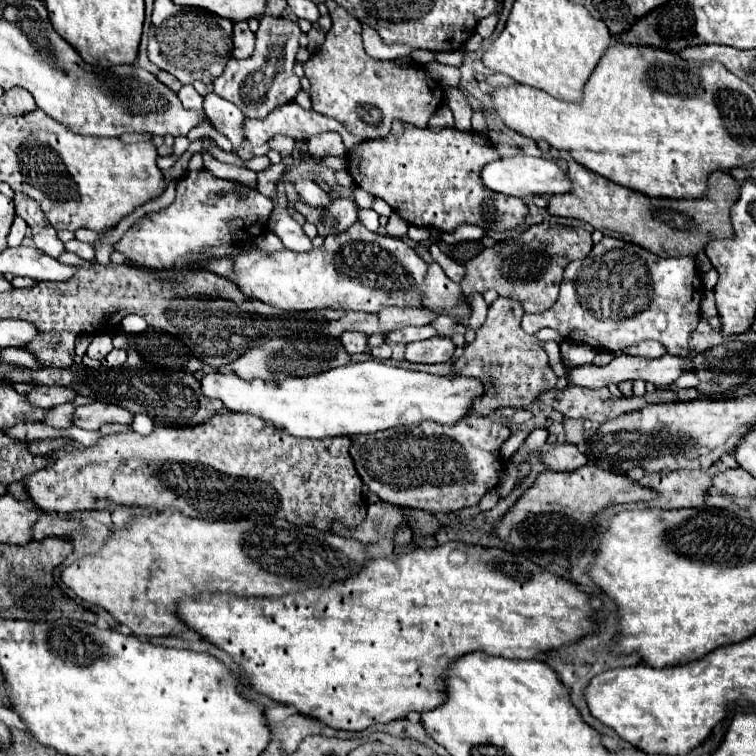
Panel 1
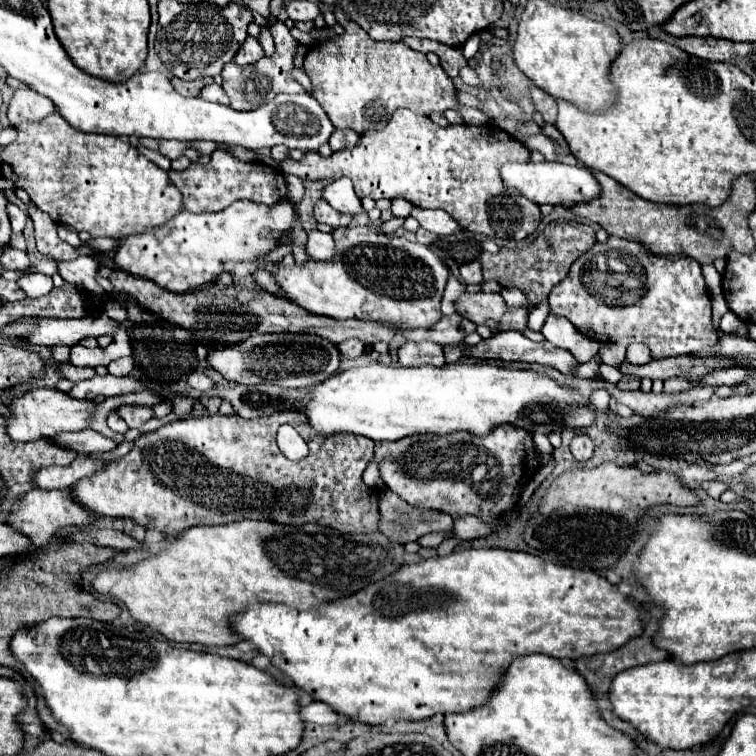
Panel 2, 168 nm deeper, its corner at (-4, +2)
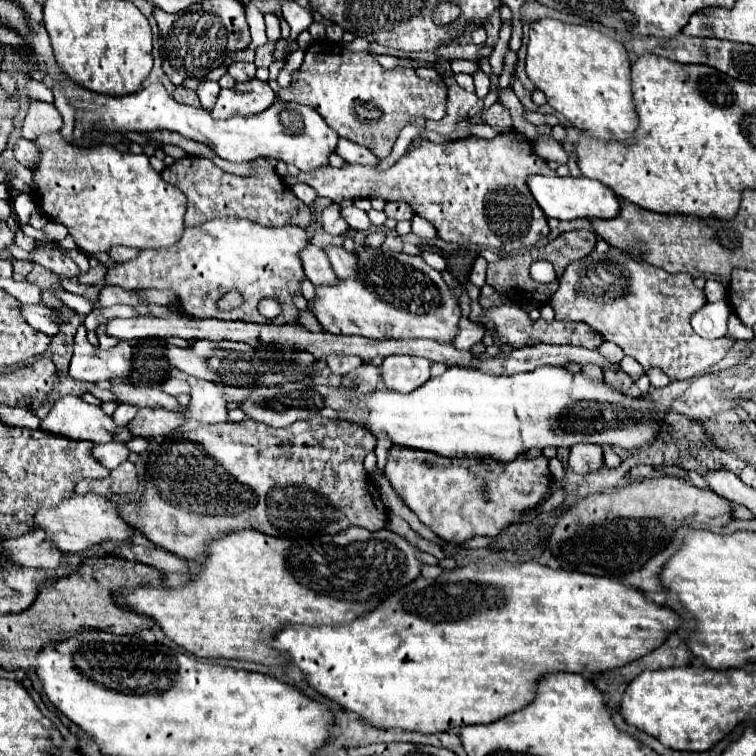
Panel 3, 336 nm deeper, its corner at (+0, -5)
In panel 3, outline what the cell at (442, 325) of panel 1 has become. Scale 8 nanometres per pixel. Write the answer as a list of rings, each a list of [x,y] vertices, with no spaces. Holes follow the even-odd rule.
[[[423,252],[421,256],[423,256],[423,260],[425,260],[431,268],[435,268],[437,272],[443,272],[443,270],[445,270],[445,260],[443,260],[439,254],[435,254],[435,252]]]

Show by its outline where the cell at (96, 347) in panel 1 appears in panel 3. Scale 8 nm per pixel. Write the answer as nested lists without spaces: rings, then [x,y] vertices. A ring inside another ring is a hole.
[[[81,324],[75,334],[73,358],[69,364],[69,374],[77,380],[99,382],[111,380],[115,376],[127,376],[131,370],[131,346],[119,342],[111,350],[99,350],[89,344],[87,330]]]

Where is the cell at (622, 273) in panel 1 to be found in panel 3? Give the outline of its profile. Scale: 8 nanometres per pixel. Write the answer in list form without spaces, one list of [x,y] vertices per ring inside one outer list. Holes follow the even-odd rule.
[[[611,250],[605,256],[591,252],[583,260],[569,264],[549,304],[557,320],[589,324],[595,332],[601,332],[603,340],[615,342],[625,354],[633,356],[645,372],[661,368],[673,380],[689,380],[705,374],[733,346],[729,338],[705,340],[691,328],[691,316],[707,300],[689,274],[669,274],[619,250]]]

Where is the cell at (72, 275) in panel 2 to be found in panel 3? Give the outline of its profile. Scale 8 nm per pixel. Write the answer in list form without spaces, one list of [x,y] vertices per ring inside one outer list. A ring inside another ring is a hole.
[[[99,264],[95,268],[89,268],[89,272],[85,272],[85,274],[79,274],[77,282],[79,284],[101,284],[105,280],[105,274],[107,274],[107,268],[103,264]]]

